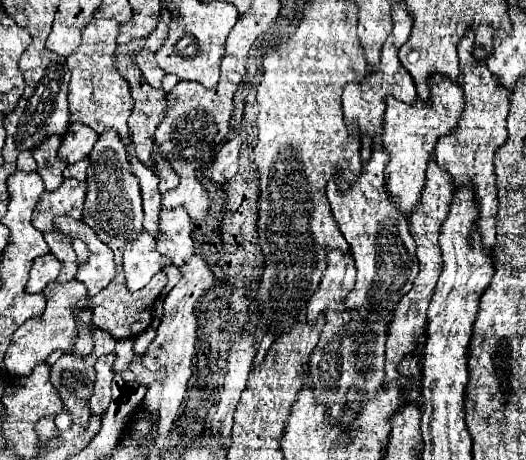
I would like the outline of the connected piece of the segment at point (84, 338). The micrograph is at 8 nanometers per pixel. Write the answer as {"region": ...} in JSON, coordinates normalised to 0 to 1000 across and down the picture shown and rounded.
{"region":[[[146,696],[146,713],[150,713],[150,730],[146,730],[146,743],[143,743],[143,757],[139,757],[139,770],[150,770],[150,774],[165,774],[173,761],[177,761],[177,735],[173,735],[173,717],[154,704]]]}

